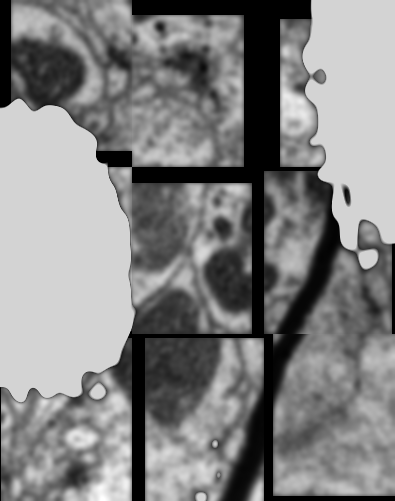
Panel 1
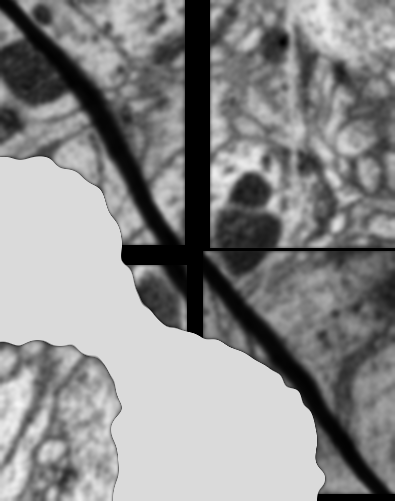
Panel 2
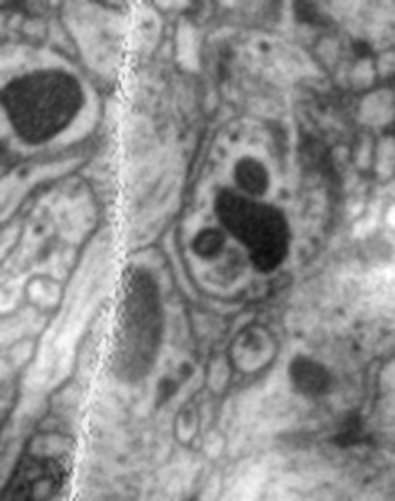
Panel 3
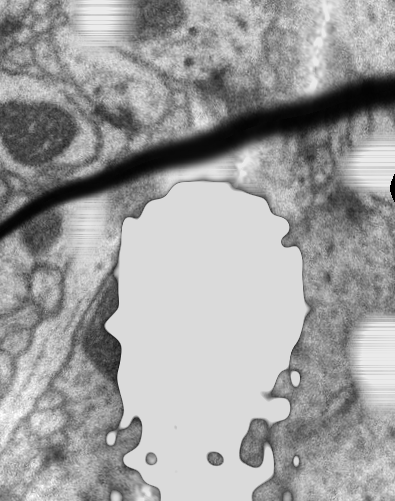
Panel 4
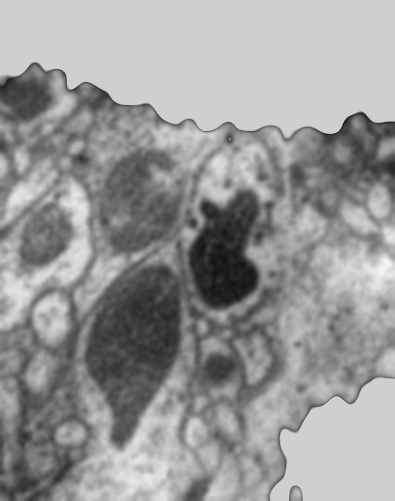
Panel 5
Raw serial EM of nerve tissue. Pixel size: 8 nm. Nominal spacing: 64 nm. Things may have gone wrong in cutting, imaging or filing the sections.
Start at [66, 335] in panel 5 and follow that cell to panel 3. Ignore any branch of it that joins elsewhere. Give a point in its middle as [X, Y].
[46, 294]

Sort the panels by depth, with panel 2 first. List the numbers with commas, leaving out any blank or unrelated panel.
2, 3, 4, 1, 5

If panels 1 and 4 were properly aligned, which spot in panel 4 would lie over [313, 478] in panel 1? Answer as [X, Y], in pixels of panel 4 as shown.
[312, 464]

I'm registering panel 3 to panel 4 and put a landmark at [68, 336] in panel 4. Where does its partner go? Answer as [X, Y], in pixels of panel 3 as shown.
[67, 354]

